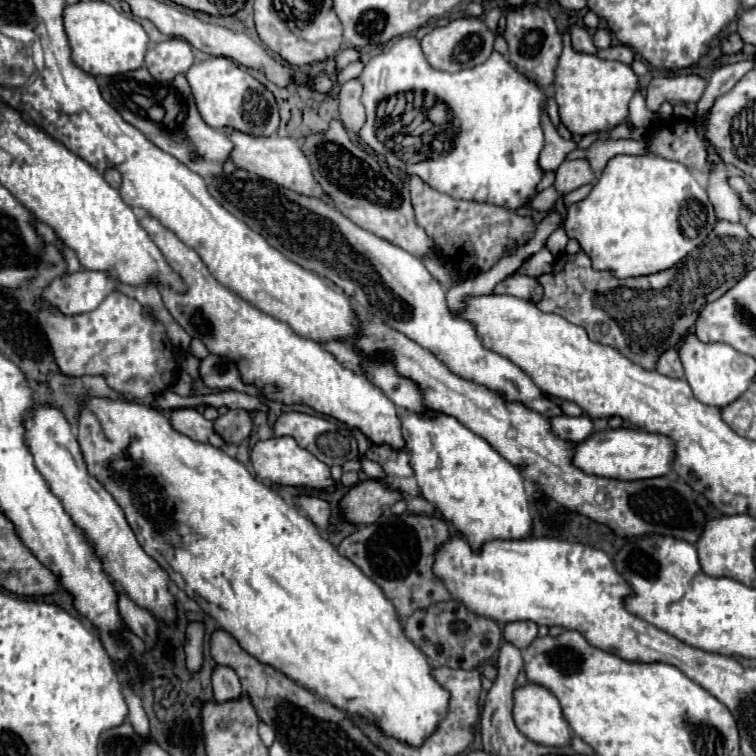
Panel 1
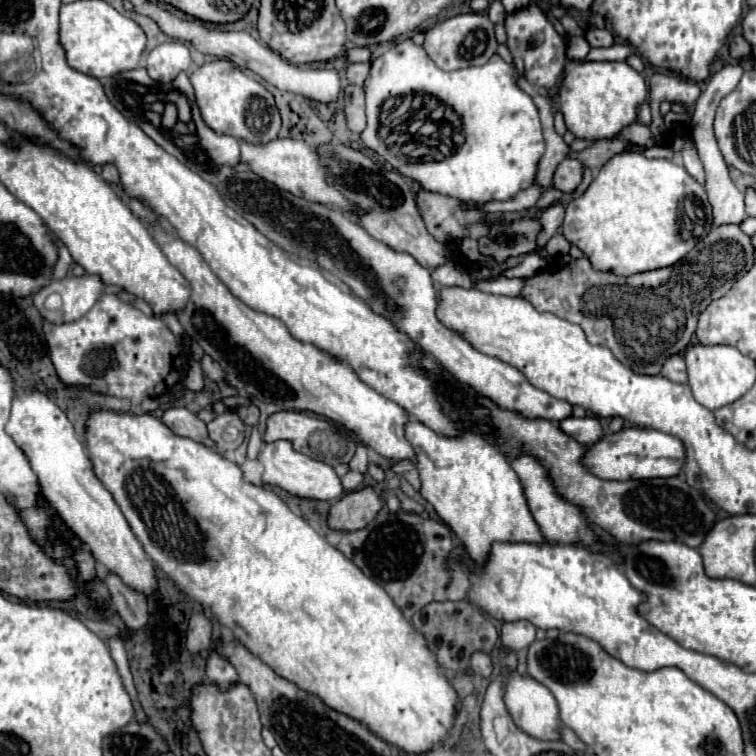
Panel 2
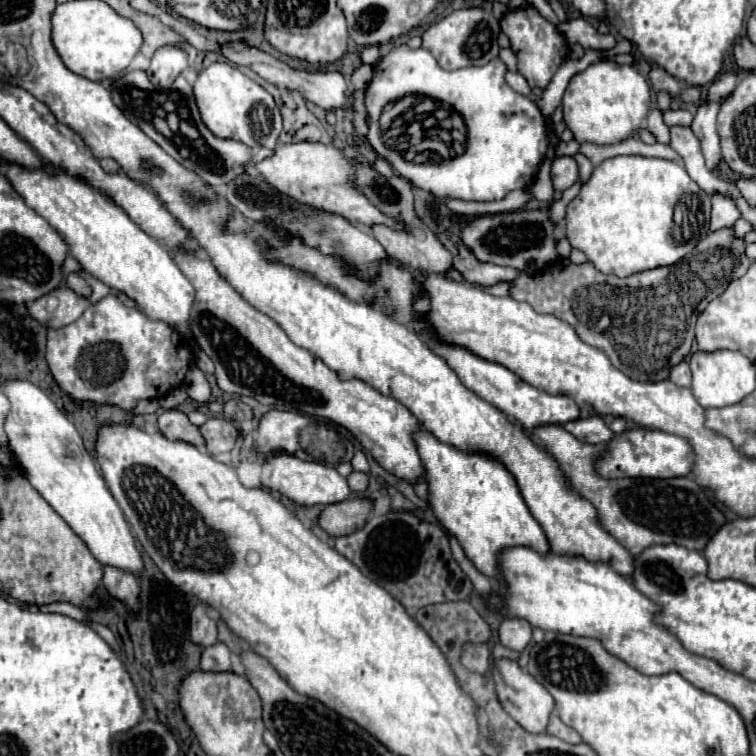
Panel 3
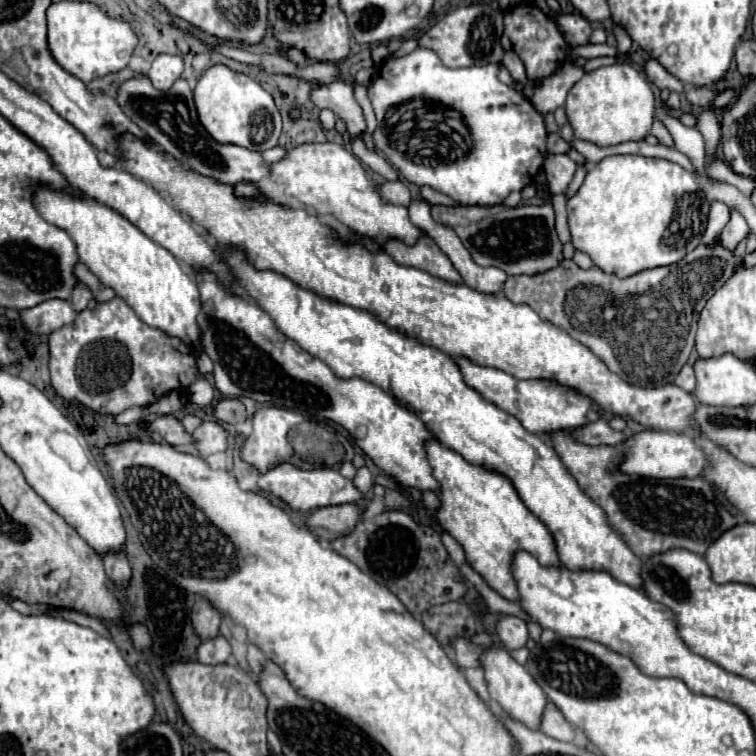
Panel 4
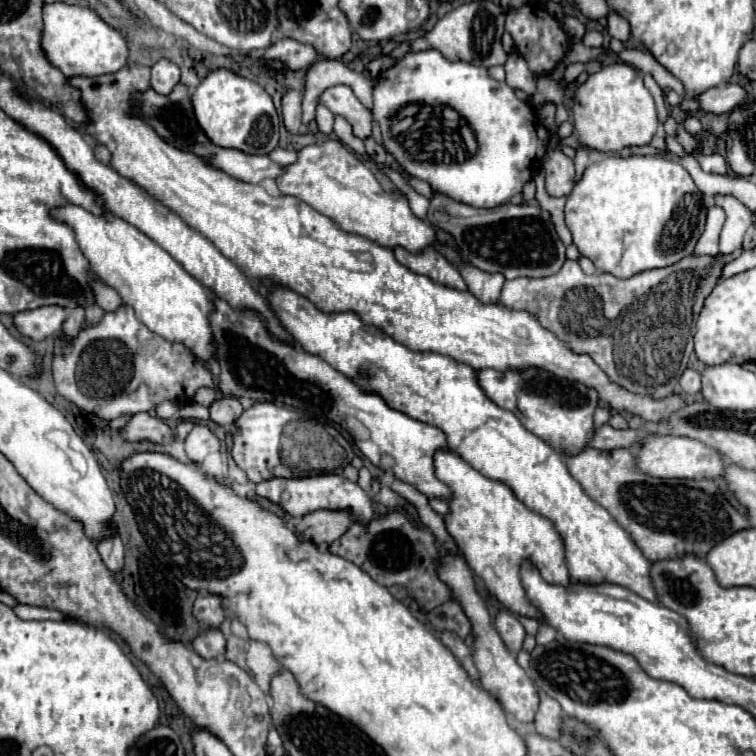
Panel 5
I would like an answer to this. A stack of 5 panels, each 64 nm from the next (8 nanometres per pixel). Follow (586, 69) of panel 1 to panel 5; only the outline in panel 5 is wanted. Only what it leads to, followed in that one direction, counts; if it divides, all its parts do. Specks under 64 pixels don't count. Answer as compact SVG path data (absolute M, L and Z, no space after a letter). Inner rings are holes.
M618 62L618 64L612 64L612 66L604 66L600 72L590 74L586 82L576 84L572 88L572 98L570 100L572 100L572 108L570 108L572 122L574 122L574 128L578 132L580 142L586 148L600 150L600 152L622 152L628 146L650 144L652 136L658 130L658 118L656 118L654 98L648 92L648 88L644 86L640 72L636 68L632 68L630 64Z

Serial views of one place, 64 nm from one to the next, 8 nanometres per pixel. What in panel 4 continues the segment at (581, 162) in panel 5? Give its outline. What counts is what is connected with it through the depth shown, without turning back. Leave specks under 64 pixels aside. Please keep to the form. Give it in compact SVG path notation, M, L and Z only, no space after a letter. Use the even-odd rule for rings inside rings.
M578 166L576 174L574 174L574 180L570 182L570 186L568 186L568 190L566 190L566 198L572 198L572 196L578 192L578 188L580 188L582 182L584 182L584 176L586 176L586 166Z

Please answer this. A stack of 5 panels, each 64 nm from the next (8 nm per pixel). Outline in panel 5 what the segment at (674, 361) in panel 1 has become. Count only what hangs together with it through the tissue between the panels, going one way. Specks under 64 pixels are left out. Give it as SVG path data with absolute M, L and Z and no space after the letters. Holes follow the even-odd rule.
M686 368L680 378L680 386L686 394L698 394L700 392L700 374L692 368Z

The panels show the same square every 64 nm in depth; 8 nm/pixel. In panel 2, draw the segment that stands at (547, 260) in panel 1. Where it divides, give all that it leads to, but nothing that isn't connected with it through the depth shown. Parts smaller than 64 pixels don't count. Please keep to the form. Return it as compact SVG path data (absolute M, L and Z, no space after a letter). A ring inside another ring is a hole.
M526 256L524 262L516 268L510 268L504 272L504 276L508 278L530 278L534 276L538 270L542 270L548 264L548 256Z

